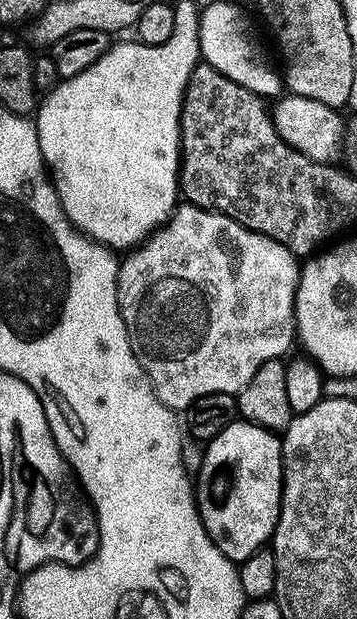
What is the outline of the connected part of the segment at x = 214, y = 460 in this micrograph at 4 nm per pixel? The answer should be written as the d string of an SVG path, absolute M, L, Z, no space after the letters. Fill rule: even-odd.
M239 420L228 424L228 428L220 432L220 436L205 443L203 450L206 451L202 454L202 471L198 474L198 482L196 478L198 514L202 517L207 536L218 545L218 551L231 562L240 564L248 560L248 556L263 549L274 537L282 503L282 439L275 431ZM221 470L230 473L230 487L227 488L222 502L210 491L210 482L217 480Z

